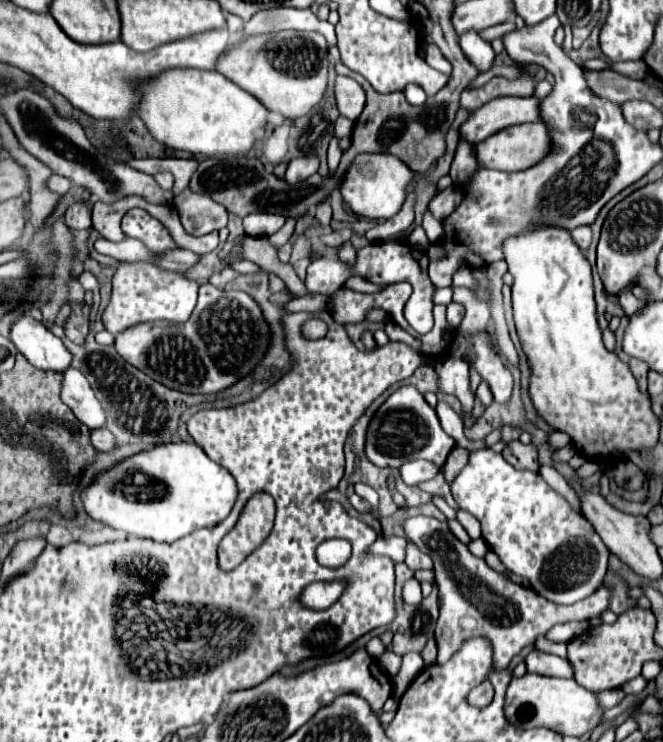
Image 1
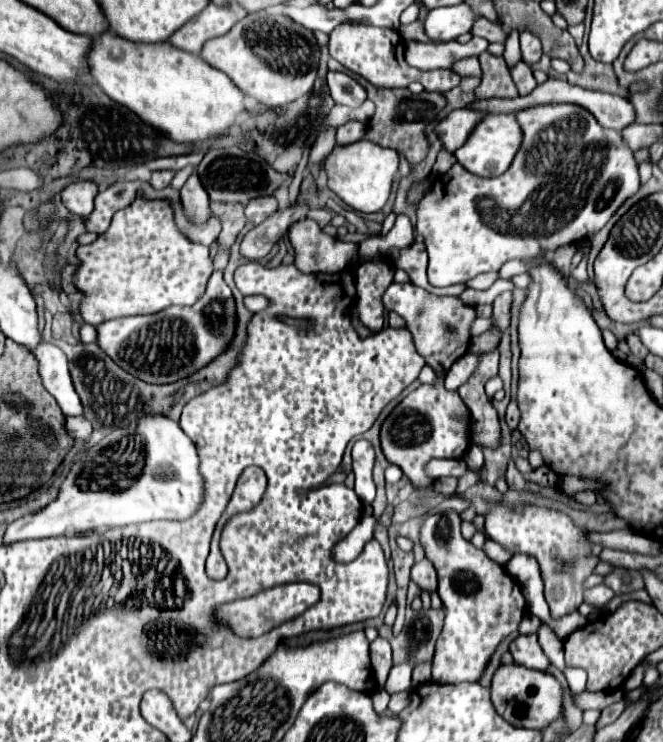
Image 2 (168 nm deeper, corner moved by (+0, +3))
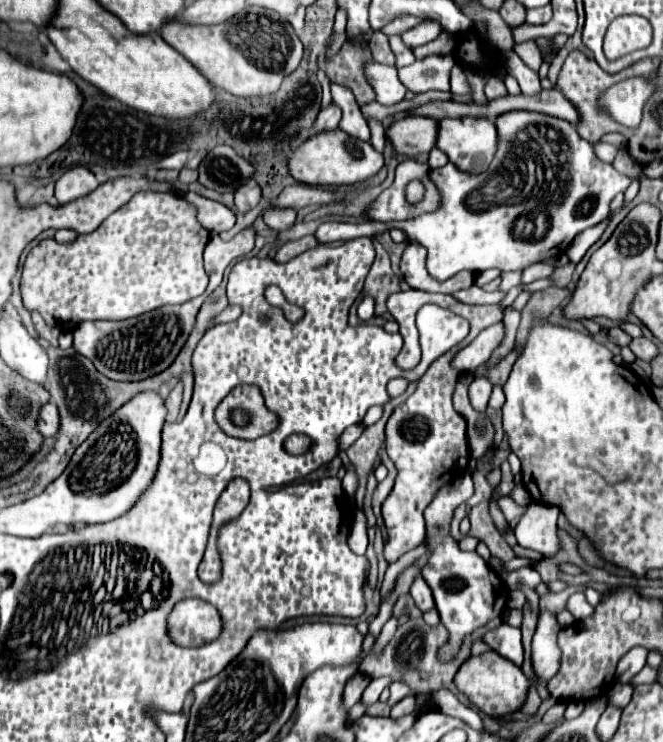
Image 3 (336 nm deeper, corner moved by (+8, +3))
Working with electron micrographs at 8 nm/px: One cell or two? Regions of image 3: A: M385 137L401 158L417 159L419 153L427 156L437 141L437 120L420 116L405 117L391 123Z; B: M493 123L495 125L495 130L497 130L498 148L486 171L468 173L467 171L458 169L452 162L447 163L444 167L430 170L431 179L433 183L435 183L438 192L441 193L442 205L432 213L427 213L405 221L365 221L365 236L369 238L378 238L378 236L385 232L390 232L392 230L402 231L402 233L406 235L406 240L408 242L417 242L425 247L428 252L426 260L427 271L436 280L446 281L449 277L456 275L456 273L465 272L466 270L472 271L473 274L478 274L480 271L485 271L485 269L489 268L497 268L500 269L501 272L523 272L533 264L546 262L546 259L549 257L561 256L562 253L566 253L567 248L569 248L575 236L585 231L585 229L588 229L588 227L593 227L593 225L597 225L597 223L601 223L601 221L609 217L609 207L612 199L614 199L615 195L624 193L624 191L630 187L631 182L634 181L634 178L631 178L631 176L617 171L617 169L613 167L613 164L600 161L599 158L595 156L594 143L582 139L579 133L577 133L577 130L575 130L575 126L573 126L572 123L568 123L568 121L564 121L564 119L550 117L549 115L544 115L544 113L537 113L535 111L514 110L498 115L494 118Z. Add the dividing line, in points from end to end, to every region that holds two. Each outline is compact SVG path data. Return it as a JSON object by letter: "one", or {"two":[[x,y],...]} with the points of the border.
{"A":"one","B":"one"}

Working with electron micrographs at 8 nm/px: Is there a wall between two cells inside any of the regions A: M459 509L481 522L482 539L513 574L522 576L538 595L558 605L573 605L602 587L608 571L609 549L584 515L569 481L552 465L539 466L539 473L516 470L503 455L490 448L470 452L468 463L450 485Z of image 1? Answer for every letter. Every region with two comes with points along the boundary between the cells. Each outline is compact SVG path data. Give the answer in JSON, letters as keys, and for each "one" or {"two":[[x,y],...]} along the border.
{"A":{"two":[[538,474],[561,495],[582,515]]}}

